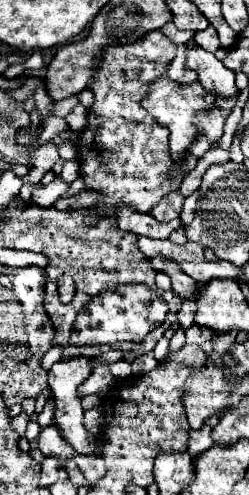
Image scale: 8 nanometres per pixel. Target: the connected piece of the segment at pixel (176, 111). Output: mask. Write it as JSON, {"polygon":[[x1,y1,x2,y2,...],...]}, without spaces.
{"polygon":[[166,76,158,78,148,92,146,100,146,108,150,110,150,114,164,126,168,126,170,130,170,152,176,154,176,160,182,158,182,154,186,154,190,150,190,146,194,144,194,140,198,138,198,128,194,124,196,118,208,114,214,104,216,104,216,96,208,90,204,90,204,86,200,82,192,82,192,84,178,84,168,80]]}

